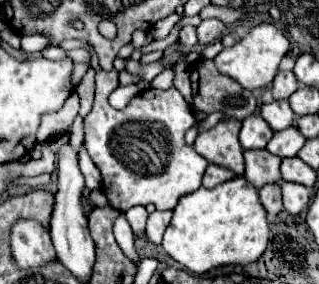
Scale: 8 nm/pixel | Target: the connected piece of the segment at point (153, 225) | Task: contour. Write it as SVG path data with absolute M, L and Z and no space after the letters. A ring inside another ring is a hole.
M154 211L148 215L148 225L146 225L146 233L148 233L148 241L160 245L162 235L170 223L172 211Z

